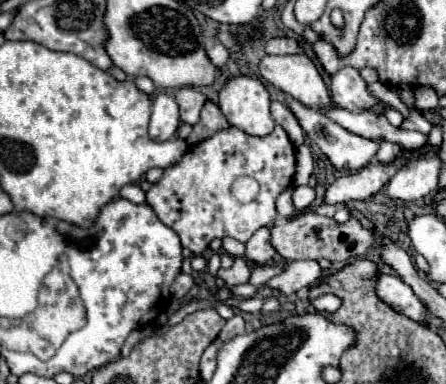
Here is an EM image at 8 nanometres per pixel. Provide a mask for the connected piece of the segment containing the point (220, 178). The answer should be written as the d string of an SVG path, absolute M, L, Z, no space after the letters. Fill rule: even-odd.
M231 126L229 130L221 130L215 136L191 146L181 162L165 168L161 180L155 182L151 186L151 190L147 192L147 204L153 208L153 212L161 218L161 222L165 226L175 230L183 248L189 248L193 254L203 254L203 250L209 246L209 242L213 238L231 236L239 242L247 242L253 236L253 232L259 230L261 226L273 226L273 222L277 218L275 198L291 186L293 174L295 174L295 164L297 164L295 146L289 140L289 136L285 134L285 130L281 130L281 126L275 126L273 134L263 136L263 138L249 136L249 134L241 132L239 128ZM237 176L251 176L259 182L261 192L255 202L241 204L231 196L231 184Z

